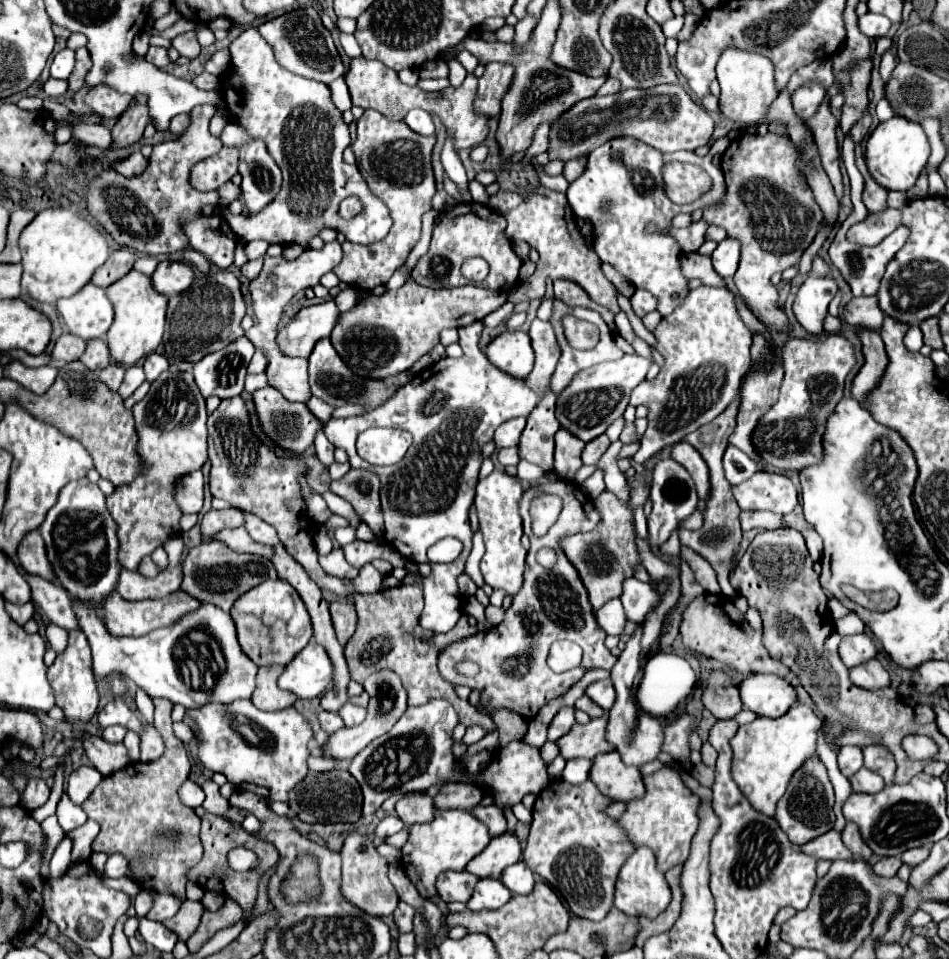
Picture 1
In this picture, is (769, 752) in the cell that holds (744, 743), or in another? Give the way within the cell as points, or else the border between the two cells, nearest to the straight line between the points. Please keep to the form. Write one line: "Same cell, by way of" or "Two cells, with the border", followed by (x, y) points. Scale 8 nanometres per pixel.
Same cell, by way of (756, 745)

